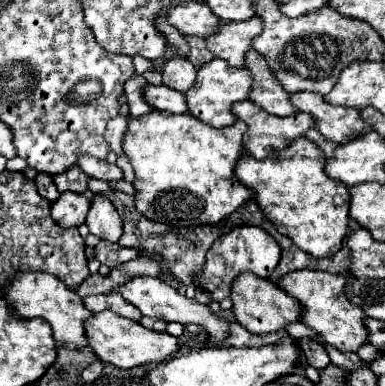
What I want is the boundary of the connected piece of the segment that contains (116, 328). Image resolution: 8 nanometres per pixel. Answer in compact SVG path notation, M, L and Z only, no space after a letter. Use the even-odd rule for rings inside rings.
M109 310L91 314L85 322L85 334L87 334L89 348L95 352L95 356L101 362L113 364L115 368L133 368L139 364L163 362L163 360L171 358L173 354L179 354L179 338L175 338L167 332L147 330L139 322L117 316L115 312L109 312Z

